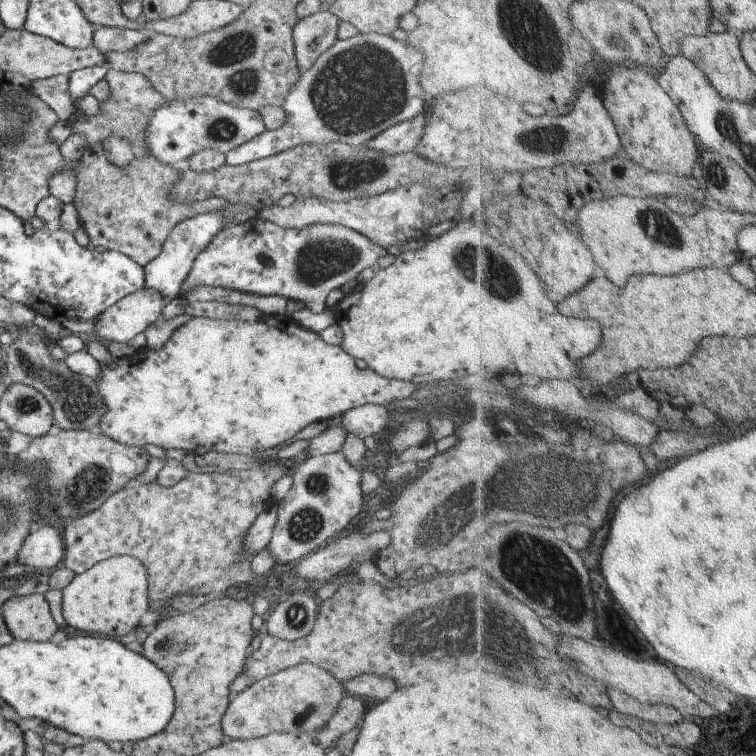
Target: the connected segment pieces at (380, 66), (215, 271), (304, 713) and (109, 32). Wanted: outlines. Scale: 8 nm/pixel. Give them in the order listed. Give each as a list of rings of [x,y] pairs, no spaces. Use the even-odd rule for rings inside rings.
[[[357,33],[347,40],[337,39],[291,86],[282,108],[286,118],[283,126],[275,131],[263,131],[251,140],[224,154],[225,163],[232,167],[263,159],[281,151],[303,145],[324,145],[342,142],[352,147],[364,146],[382,130],[398,122],[408,121],[423,114],[427,96],[419,85],[423,55],[419,49],[395,40],[389,35]]]
[[[257,216],[239,225],[224,228],[194,258],[190,271],[179,287],[177,298],[171,299],[160,318],[173,318],[185,311],[183,296],[199,286],[219,287],[259,296],[277,295],[297,300],[312,313],[324,310],[325,296],[343,286],[365,267],[375,267],[379,256],[387,254],[383,247],[354,230],[341,225],[313,223],[288,229]]]
[[[314,664],[287,667],[259,679],[228,700],[220,718],[224,740],[246,741],[269,733],[300,735],[317,731],[336,713],[345,694],[338,680]]]
[[[100,27],[93,31],[91,43],[102,53],[123,52],[142,45],[147,39],[141,30]]]

